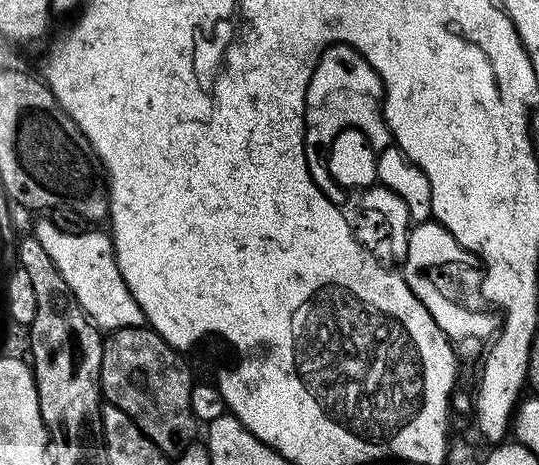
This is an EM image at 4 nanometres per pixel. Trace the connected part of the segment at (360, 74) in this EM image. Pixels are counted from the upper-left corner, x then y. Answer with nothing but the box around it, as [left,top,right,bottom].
[301,40,392,207]

